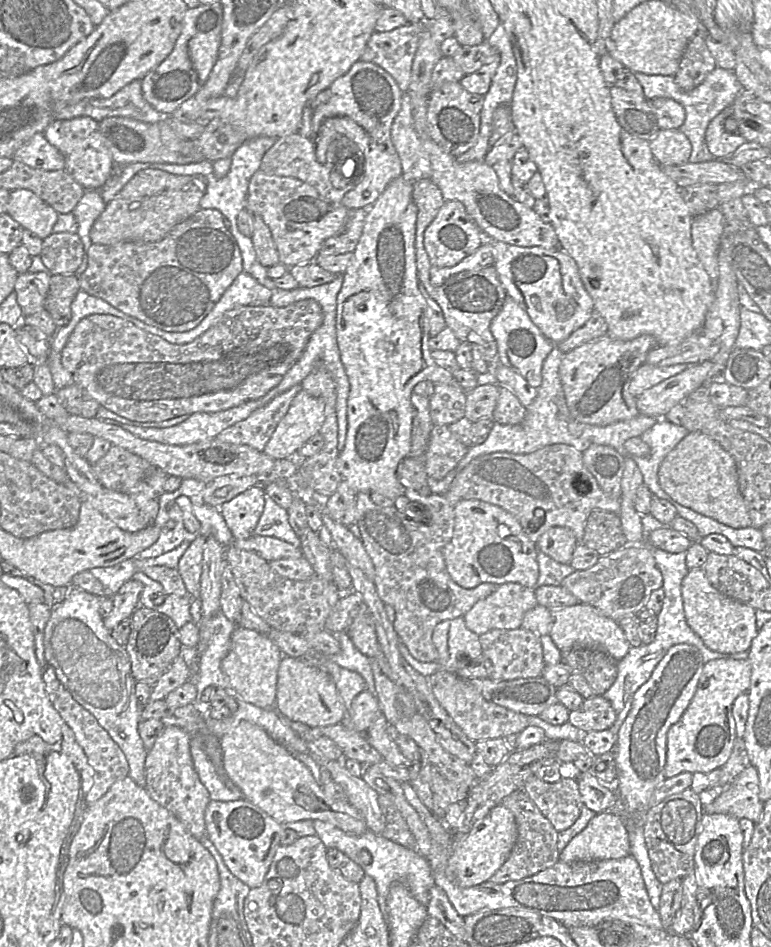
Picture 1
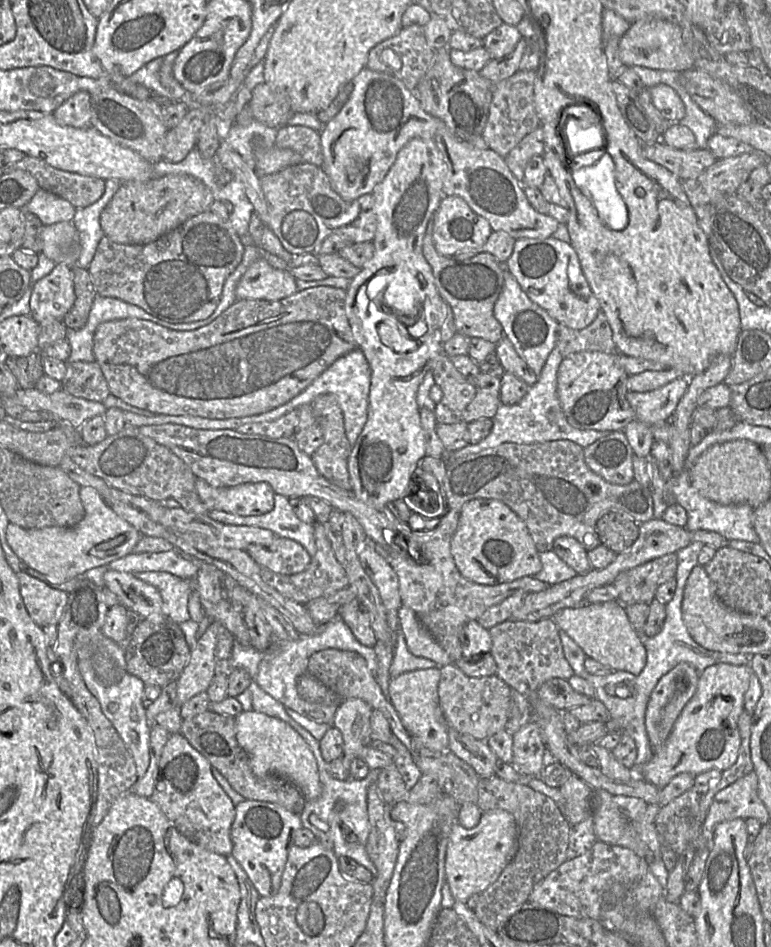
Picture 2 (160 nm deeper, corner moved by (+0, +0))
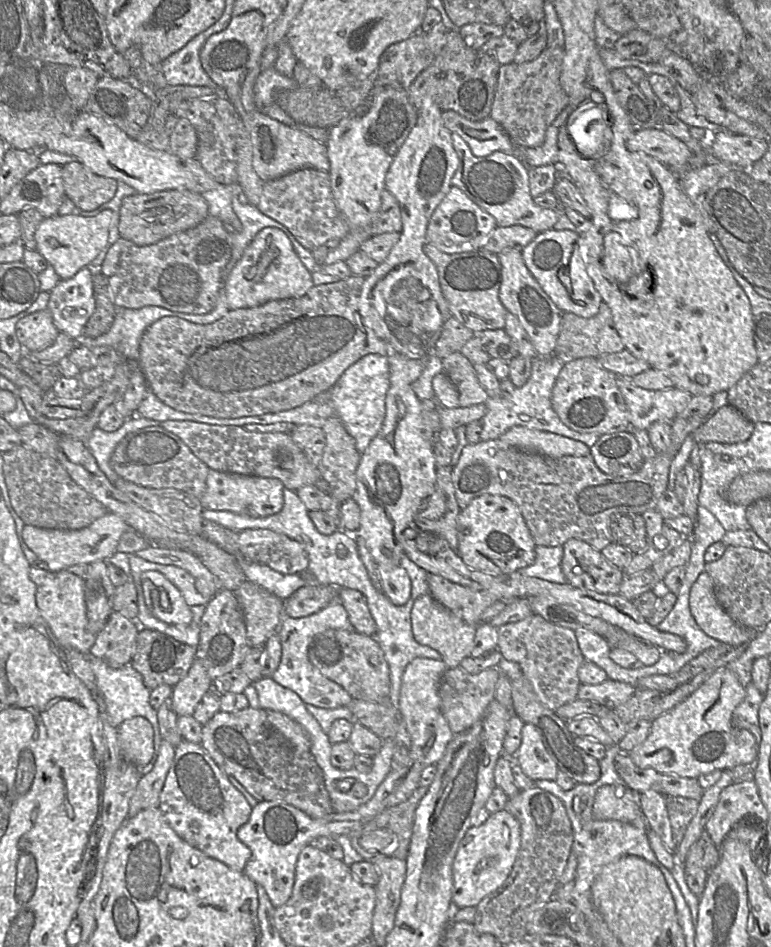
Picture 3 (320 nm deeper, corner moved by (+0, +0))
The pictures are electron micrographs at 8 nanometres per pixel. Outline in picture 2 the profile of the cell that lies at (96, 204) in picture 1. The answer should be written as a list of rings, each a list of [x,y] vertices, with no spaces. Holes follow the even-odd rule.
[[[116,179],[105,181],[105,192],[102,197],[90,206],[76,209],[76,213],[72,219],[72,223],[78,231],[81,249],[75,267],[84,269],[89,267],[99,242],[105,236],[100,224],[101,213],[122,185],[122,182]]]

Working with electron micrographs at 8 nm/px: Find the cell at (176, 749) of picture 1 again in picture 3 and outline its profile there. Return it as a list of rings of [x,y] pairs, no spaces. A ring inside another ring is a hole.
[[[183,740],[175,747],[159,808],[172,829],[191,846],[234,871],[244,871],[251,850],[238,839],[237,831],[248,821],[253,807],[200,744]]]

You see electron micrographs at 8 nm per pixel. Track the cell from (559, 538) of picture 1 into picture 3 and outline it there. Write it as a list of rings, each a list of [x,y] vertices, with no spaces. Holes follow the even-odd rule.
[[[569,539],[563,545],[562,571],[567,583],[601,594],[619,594],[625,578],[623,570],[609,562],[591,545]]]

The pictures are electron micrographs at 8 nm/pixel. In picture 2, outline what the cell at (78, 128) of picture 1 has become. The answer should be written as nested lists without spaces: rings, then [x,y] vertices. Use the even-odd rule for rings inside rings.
[[[80,91],[67,99],[52,114],[56,122],[75,128],[91,126],[90,97],[90,93]]]

